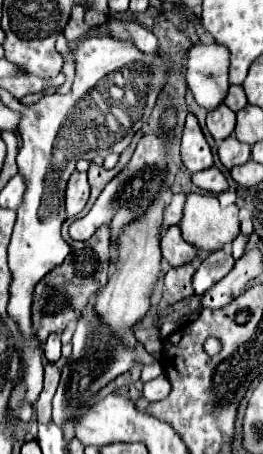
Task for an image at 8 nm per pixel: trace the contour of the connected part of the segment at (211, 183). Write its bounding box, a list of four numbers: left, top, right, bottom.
[192,167,228,193]

